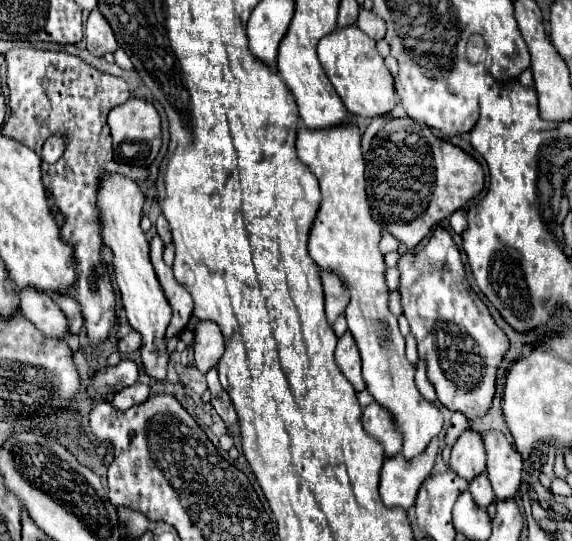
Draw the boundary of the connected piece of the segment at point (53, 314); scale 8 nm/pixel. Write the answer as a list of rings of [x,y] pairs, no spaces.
[[[31,288],[17,290],[21,296],[21,314],[31,320],[43,336],[65,340],[71,330],[65,312],[43,292],[33,292]]]

